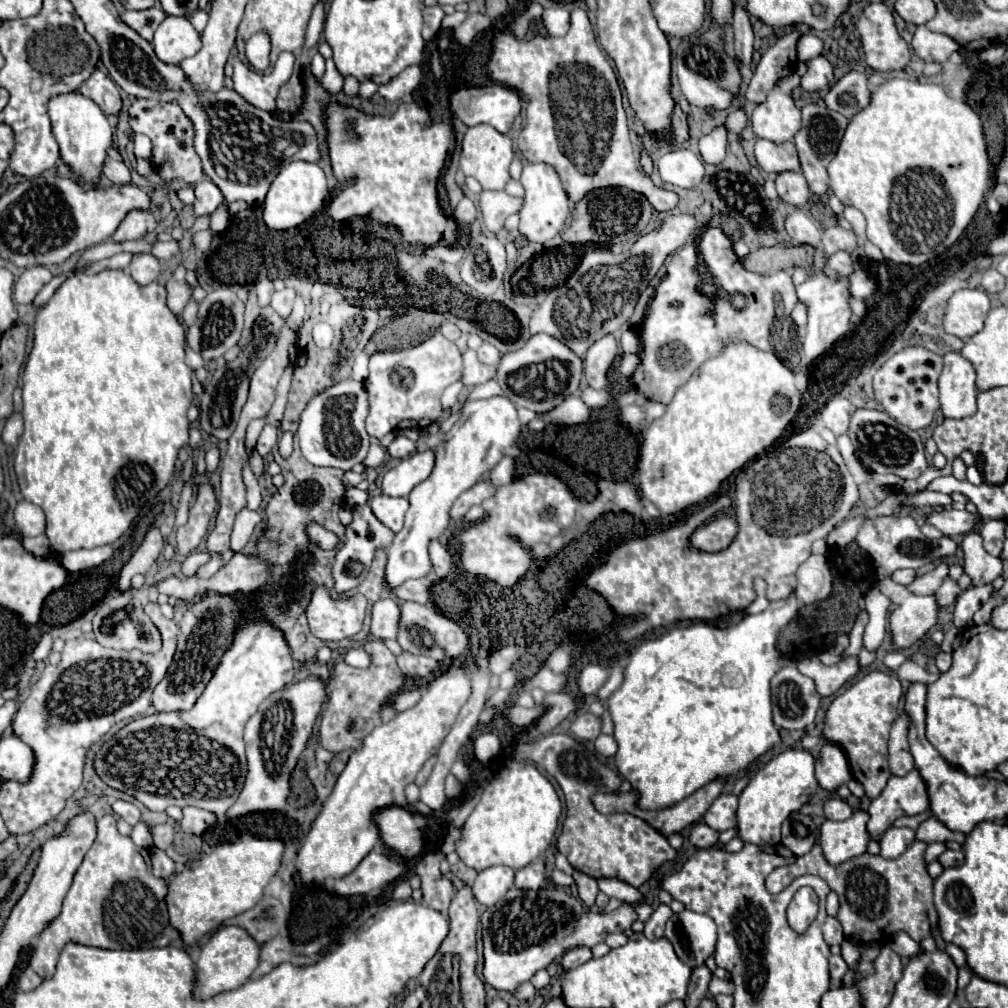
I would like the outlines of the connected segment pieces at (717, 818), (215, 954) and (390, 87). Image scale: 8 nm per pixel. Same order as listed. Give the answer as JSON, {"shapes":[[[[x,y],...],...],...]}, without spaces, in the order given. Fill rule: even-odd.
{"shapes":[[[[720,794],[704,814],[704,822],[718,832],[734,828],[736,810],[738,810],[738,798],[734,794]]],[[[222,926],[212,934],[212,938],[204,944],[200,958],[196,962],[196,998],[210,998],[226,990],[234,990],[242,986],[258,966],[260,946],[258,942],[240,926]]],[[[408,66],[404,72],[400,72],[400,76],[380,86],[378,94],[388,102],[400,102],[404,96],[412,94],[420,86],[420,80],[422,80],[420,66]]]]}

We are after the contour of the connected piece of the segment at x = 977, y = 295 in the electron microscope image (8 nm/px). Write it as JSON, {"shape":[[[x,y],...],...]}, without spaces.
{"shape":[[[964,288],[950,296],[946,304],[946,312],[942,318],[944,332],[966,340],[980,332],[984,326],[986,314],[990,310],[990,300],[984,290]]]}

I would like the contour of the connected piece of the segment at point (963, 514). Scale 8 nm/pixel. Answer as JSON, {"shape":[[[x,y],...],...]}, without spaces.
{"shape":[[[942,510],[942,512],[930,512],[926,518],[932,526],[936,526],[946,536],[964,536],[978,528],[982,522],[980,514],[970,514],[968,510]]]}

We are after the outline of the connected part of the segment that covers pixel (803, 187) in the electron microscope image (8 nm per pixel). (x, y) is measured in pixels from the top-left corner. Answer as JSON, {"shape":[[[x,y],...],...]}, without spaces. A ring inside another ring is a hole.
{"shape":[[[782,172],[776,176],[776,188],[780,198],[796,208],[804,208],[810,200],[810,188],[802,174],[796,172]]]}

